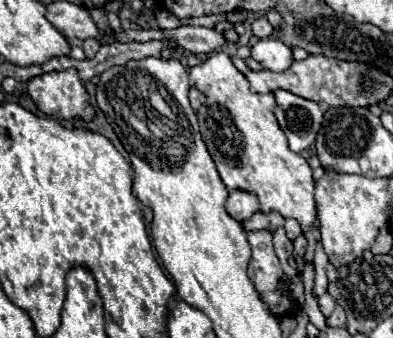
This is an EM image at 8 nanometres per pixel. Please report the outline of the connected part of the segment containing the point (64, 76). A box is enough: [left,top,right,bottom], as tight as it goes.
[26,68,92,118]

